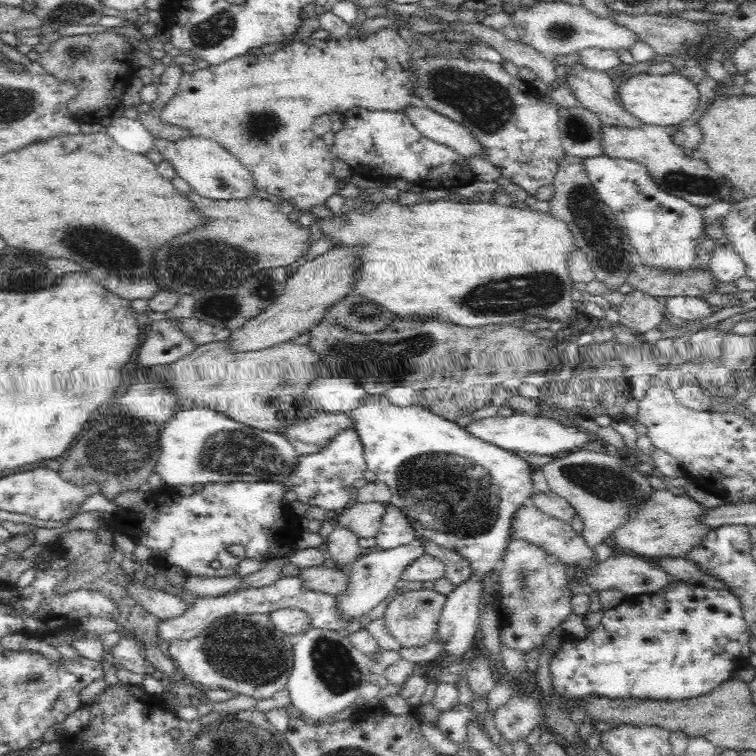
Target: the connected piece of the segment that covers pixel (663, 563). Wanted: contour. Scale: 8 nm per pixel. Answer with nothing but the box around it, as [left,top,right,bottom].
[653,557,726,590]

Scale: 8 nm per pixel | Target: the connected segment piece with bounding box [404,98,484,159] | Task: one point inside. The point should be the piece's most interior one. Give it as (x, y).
(435, 127)

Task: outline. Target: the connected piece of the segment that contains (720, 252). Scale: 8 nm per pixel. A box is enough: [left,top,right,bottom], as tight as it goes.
[708,243,745,283]

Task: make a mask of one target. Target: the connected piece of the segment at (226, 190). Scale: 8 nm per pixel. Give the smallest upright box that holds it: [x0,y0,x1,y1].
[153,135,256,200]

